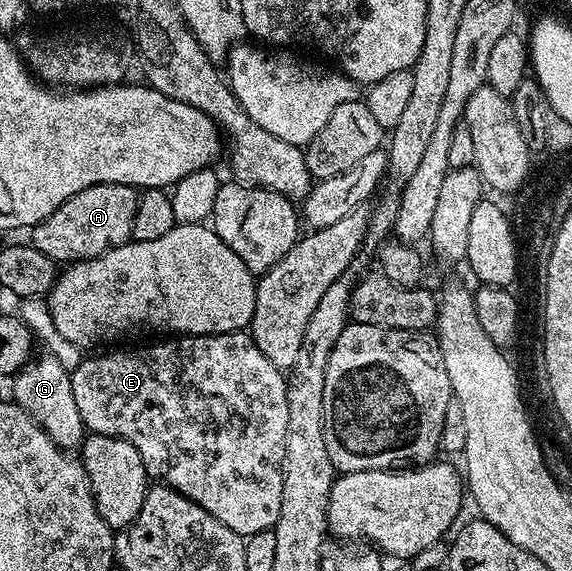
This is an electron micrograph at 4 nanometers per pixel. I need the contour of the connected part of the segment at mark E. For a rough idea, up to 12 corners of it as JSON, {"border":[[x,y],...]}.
{"border":[[250,333],[84,357],[73,400],[250,536],[289,400]]}

